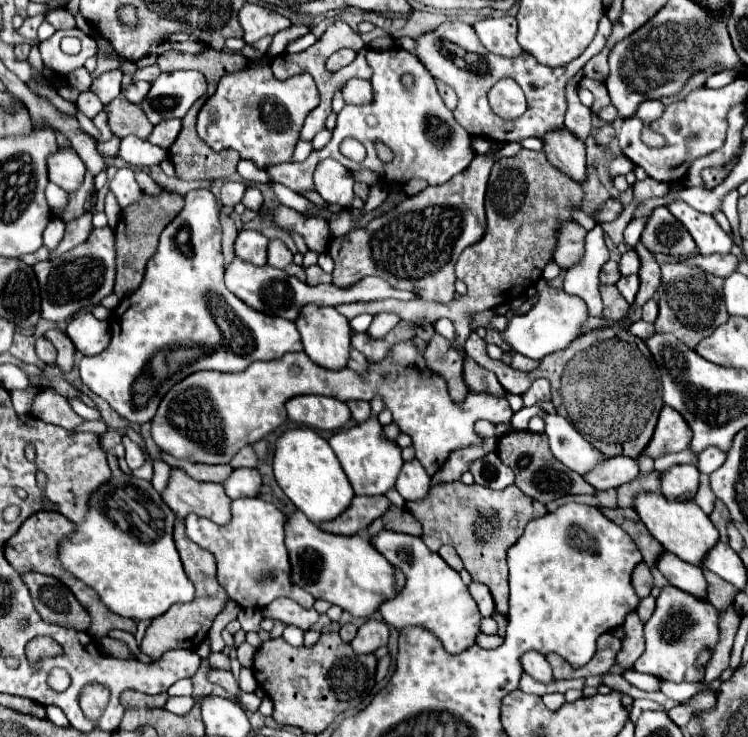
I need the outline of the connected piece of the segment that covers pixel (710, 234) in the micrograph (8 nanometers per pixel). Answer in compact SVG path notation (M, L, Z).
M670 201L666 209L690 231L692 239L698 245L700 255L712 255L712 253L730 253L732 249L732 237L722 231L722 227L716 223L712 215L700 213L692 209L684 201Z

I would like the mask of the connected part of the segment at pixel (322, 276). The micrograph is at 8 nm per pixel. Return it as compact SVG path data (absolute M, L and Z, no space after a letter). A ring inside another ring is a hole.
M318 265L308 267L306 275L308 275L308 285L318 285L318 283L330 283L332 281L332 275L324 273Z

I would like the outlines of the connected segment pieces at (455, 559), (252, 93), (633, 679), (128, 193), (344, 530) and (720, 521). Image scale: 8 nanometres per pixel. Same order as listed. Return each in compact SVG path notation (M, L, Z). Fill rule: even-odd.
M442 547L442 549L438 551L438 555L440 555L452 569L462 571L462 559L458 557L458 553L456 553L452 547Z
M266 59L262 67L248 65L242 73L222 77L216 93L198 113L196 131L198 137L214 151L234 149L242 159L250 159L264 169L272 163L292 161L304 119L318 101L318 89L308 73L278 81Z
M626 671L624 679L628 683L632 683L638 689L644 691L660 691L660 679L656 679L654 675L646 675L646 673L638 673L638 671Z
M124 167L124 169L118 169L118 173L114 175L114 179L110 181L110 191L116 195L118 199L118 205L122 209L138 203L142 199L142 189L140 185L136 183L134 179L134 171L130 167Z
M354 497L352 505L338 519L318 525L326 533L334 535L358 535L362 533L376 517L388 509L390 501L382 497Z
M716 501L714 511L710 513L710 519L716 525L716 529L720 531L720 541L728 541L726 527L728 527L728 523L732 523L732 517L730 517L730 511L726 509L726 505L722 505L722 501Z

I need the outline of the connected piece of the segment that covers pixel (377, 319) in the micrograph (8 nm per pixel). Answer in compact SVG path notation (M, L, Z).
M378 313L378 315L374 315L374 321L372 321L368 333L370 333L372 339L382 339L382 337L386 337L386 333L388 333L390 329L396 327L398 321L400 321L400 319L398 319L398 315L394 315L394 313Z

